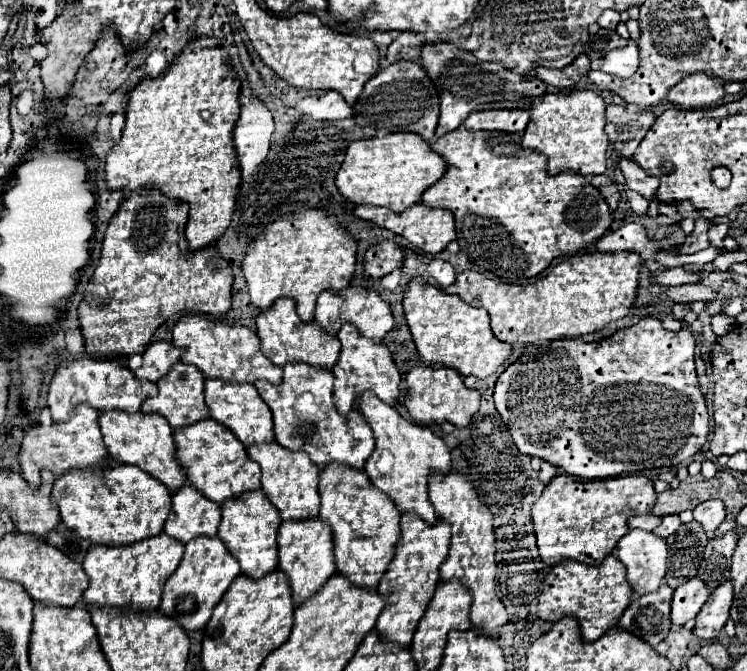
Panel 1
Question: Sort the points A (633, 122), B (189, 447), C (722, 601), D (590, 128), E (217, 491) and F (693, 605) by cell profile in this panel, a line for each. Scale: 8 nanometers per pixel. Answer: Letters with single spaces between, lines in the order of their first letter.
A
B E
C
D
F

